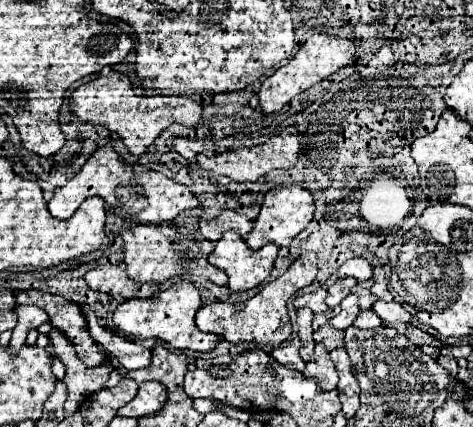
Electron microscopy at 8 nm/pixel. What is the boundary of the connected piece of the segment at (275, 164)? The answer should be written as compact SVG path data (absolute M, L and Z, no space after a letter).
M279 134L279 136L273 136L269 142L265 142L261 146L229 150L229 152L223 152L223 154L215 154L213 158L207 158L207 156L199 154L197 156L197 164L203 170L227 176L233 182L255 182L257 178L269 174L275 168L293 168L297 158L299 158L299 150L301 150L301 144L299 144L295 134Z

